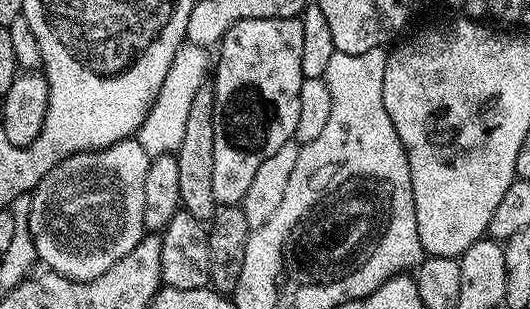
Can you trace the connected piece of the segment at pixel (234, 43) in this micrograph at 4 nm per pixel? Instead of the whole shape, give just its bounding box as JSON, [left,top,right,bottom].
[209,17,304,207]

